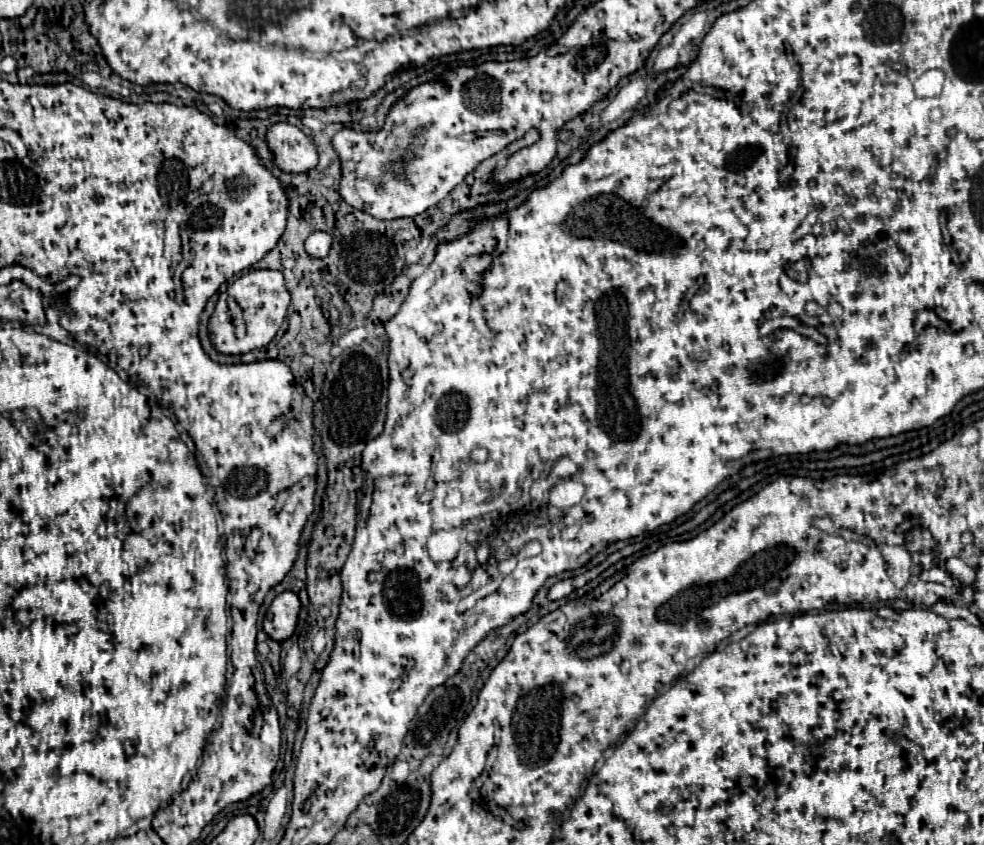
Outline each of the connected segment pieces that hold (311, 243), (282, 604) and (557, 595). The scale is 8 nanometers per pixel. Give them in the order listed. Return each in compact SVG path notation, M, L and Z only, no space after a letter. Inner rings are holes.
M315 231L306 239L306 253L312 255L312 257L326 257L328 255L328 249L330 249L330 243L332 243L332 236L325 231Z
M292 591L280 593L266 611L266 617L264 617L266 635L274 641L288 639L296 629L298 613L300 613L298 595Z
M562 579L562 581L558 581L556 585L552 585L548 597L550 597L550 599L562 599L562 597L570 595L572 591L574 591L574 581L572 581L572 579Z

